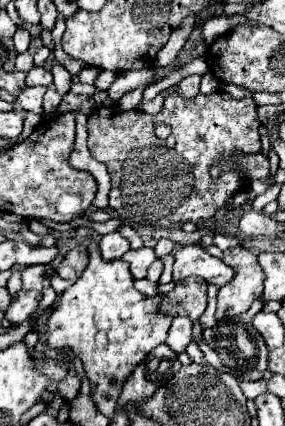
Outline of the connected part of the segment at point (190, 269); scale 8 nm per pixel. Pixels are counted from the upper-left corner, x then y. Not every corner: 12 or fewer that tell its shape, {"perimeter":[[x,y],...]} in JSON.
{"perimeter":[[183,246],[175,252],[173,280],[203,276],[223,286],[235,270],[203,248]]}

